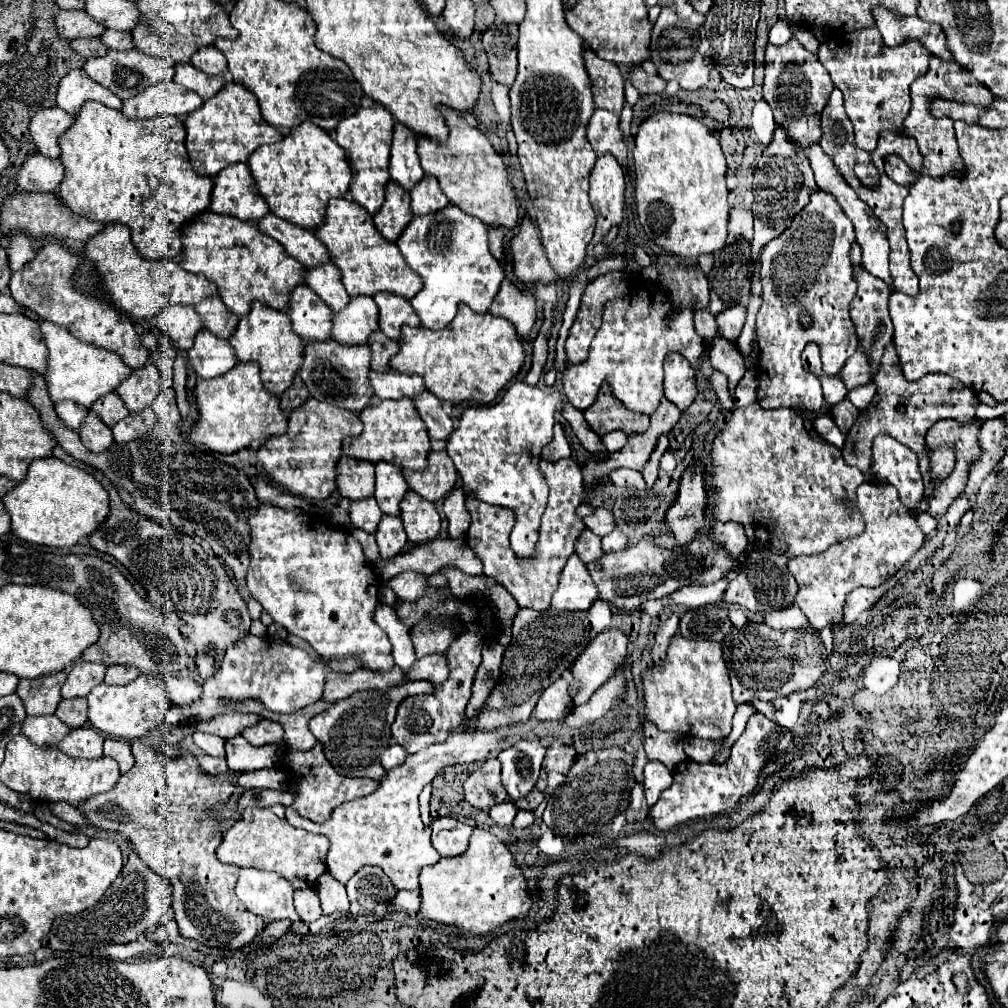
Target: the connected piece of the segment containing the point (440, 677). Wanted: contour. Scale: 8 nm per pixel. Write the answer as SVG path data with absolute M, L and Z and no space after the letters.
M429 654L419 660L419 668L415 668L415 676L411 680L431 680L433 684L443 684L449 676L449 664L445 654Z

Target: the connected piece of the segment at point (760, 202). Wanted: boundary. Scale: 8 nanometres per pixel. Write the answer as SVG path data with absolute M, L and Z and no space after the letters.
M785 126L775 128L773 140L763 150L763 154L757 158L755 170L757 170L755 176L761 176L761 184L753 186L753 196L755 196L755 202L751 206L753 216L755 216L755 236L751 240L753 258L769 240L779 236L787 228L787 224L793 220L793 216L801 208L805 208L805 204L809 202L809 196L819 190L819 186L815 184L805 150L799 148L799 144L787 136Z

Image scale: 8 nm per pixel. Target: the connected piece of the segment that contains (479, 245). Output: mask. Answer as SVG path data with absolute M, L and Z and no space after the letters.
M449 204L447 208L435 212L435 214L427 214L427 216L415 216L407 228L401 232L401 236L397 238L397 248L399 252L403 254L407 266L419 274L421 282L423 282L423 288L409 300L415 314L421 318L421 324L425 328L431 328L431 330L439 330L439 328L445 328L453 316L457 314L457 304L463 302L467 304L473 312L487 312L489 310L489 304L493 302L495 294L499 292L499 284L503 282L505 274L503 274L503 268L499 266L499 262L493 258L493 254L489 252L489 244L487 244L487 226L471 216L471 214L465 214L461 208Z

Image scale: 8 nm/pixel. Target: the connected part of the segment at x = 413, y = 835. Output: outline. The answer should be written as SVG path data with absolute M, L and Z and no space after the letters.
M627 660L615 670L615 674L603 684L599 690L593 692L587 704L573 708L563 720L539 720L539 718L529 718L527 722L515 722L515 724L505 724L493 730L479 730L479 728L467 728L467 724L461 724L445 742L427 746L425 750L407 756L407 760L399 766L387 772L387 776L381 780L379 790L365 798L357 798L351 802L345 802L333 810L331 820L325 824L315 824L307 818L297 816L293 808L287 808L285 818L289 824L295 828L303 828L309 832L319 832L329 838L331 848L327 854L327 870L329 874L341 882L347 884L347 880L365 864L371 866L381 866L383 872L391 878L397 890L415 890L419 886L419 872L423 866L431 866L439 862L439 852L431 846L431 828L421 822L419 816L419 792L423 790L425 784L429 784L439 770L451 766L451 764L465 764L465 762L477 762L487 758L491 752L497 750L497 744L501 742L511 742L527 738L529 734L533 736L555 736L559 730L565 728L583 728L589 722L597 722L605 718L625 696L627 690L627 678L625 678L625 668Z

